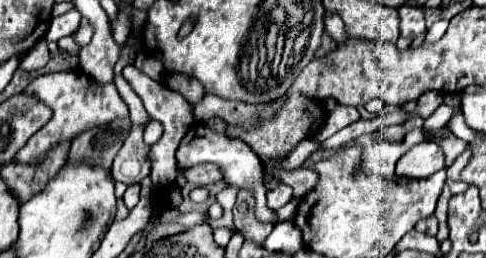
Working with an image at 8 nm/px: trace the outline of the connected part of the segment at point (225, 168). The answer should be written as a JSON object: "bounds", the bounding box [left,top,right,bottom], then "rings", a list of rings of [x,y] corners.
{"bounds":[177,124,275,224],"rings":[[[197,124],[193,126],[191,132],[191,138],[187,140],[187,136],[181,140],[179,148],[177,148],[177,164],[181,168],[189,168],[189,166],[195,166],[195,164],[201,164],[201,162],[213,162],[221,168],[223,172],[223,180],[225,182],[231,182],[231,184],[237,184],[245,190],[251,190],[253,196],[255,196],[255,215],[259,220],[265,220],[265,222],[271,222],[275,224],[275,214],[265,206],[265,182],[263,182],[263,164],[259,162],[261,158],[257,158],[257,154],[244,142],[239,139],[230,139],[225,134],[215,134],[215,132],[207,132],[207,128],[203,124]]]}

